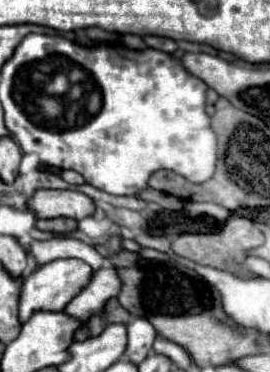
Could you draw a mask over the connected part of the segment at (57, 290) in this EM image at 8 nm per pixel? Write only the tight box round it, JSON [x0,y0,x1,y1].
[19,258,95,322]

